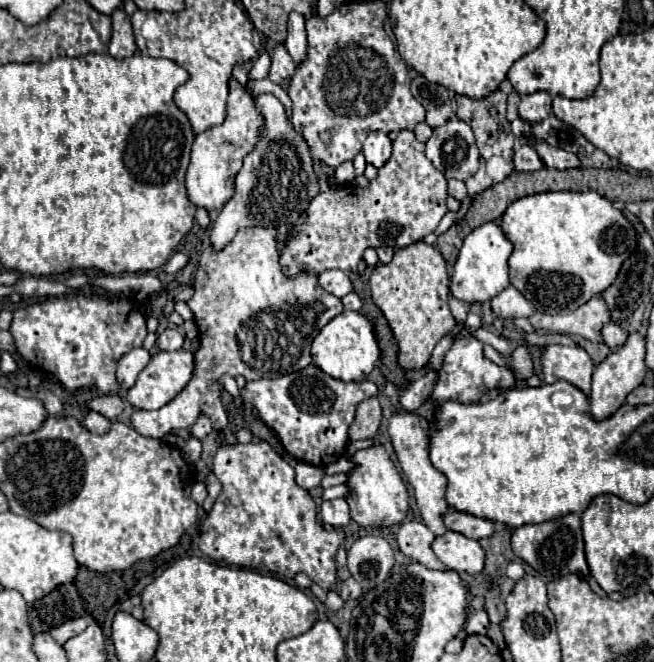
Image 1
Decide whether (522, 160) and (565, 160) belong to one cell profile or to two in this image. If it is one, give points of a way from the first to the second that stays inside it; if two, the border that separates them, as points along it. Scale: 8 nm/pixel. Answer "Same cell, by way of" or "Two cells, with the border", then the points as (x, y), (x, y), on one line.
Two cells, with the border (531, 141), (532, 145), (534, 145), (535, 150), (537, 151), (537, 154), (539, 155), (539, 158), (543, 161), (544, 167)

